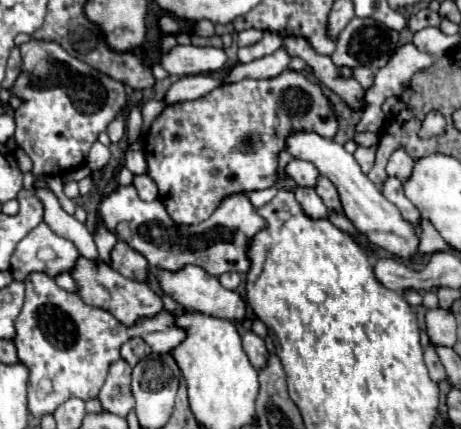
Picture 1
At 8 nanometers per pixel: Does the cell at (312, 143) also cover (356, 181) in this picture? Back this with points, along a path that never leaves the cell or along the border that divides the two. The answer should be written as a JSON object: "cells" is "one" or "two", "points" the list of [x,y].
{"cells":"one","points":[[357,180]]}

